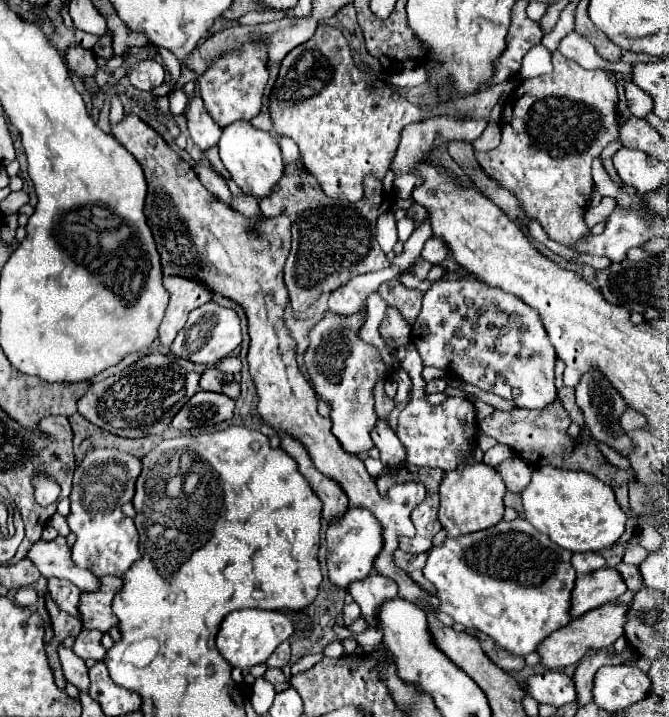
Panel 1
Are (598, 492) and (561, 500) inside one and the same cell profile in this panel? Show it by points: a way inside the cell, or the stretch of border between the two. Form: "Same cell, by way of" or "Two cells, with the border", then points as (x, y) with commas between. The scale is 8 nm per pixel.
Same cell, by way of (589, 503), (560, 502)

